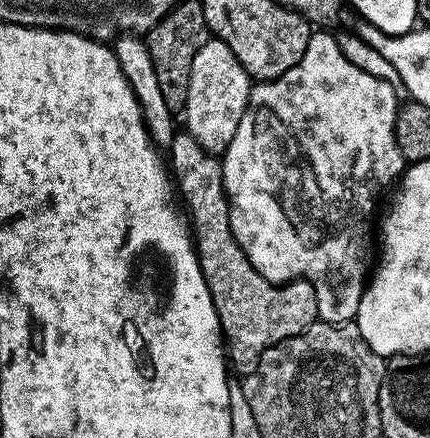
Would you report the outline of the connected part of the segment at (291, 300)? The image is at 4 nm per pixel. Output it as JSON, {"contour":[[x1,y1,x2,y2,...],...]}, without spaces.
{"contour":[[188,132,174,133,173,143,167,152,176,189,183,202,185,197,189,205,187,218,195,239,197,259,203,268,207,288,213,293,228,361,234,371,238,370,238,375,250,374,257,367,263,351,276,342,303,332,315,321,317,293,313,285,304,280,284,284,269,282,253,267,251,260,247,260,229,227,229,198,225,194,223,168,218,155,208,154,203,144,199,144,199,140]]}

